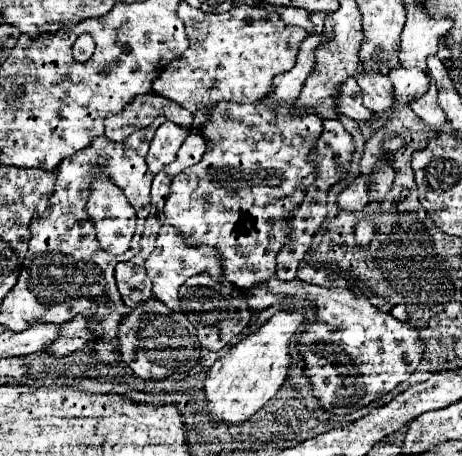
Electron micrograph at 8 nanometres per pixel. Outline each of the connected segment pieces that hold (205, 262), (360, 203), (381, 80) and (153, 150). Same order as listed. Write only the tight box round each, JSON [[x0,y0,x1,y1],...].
[[146,224,224,312],[338,176,370,214],[356,72,394,114],[146,122,188,176]]

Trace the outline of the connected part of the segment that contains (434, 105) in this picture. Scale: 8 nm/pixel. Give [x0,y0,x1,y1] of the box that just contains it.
[410,78,446,130]

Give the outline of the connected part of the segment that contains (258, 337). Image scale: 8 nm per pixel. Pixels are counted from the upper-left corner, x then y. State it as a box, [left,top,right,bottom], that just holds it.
[204,310,304,424]

